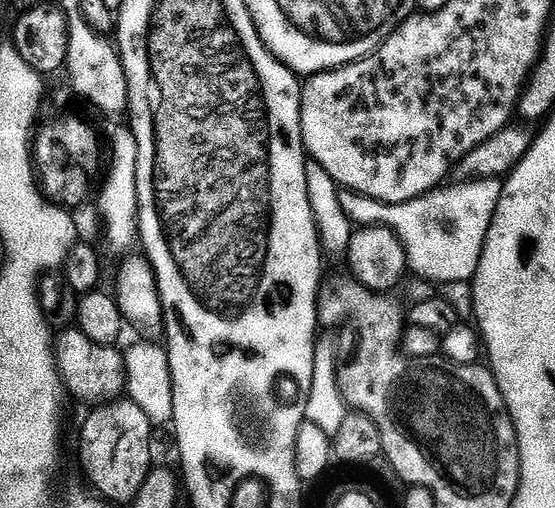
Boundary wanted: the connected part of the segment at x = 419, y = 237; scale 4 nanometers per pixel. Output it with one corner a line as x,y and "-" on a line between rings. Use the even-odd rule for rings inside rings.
499,180
476,181
473,185
449,188
450,191
433,191
406,201
403,205
388,205
355,193
352,189
339,190
341,209
352,223
360,227
391,229
404,245
408,269
428,281
471,282
484,254
484,244
498,207

